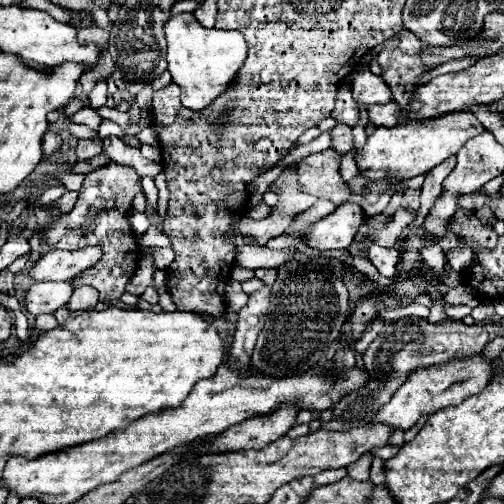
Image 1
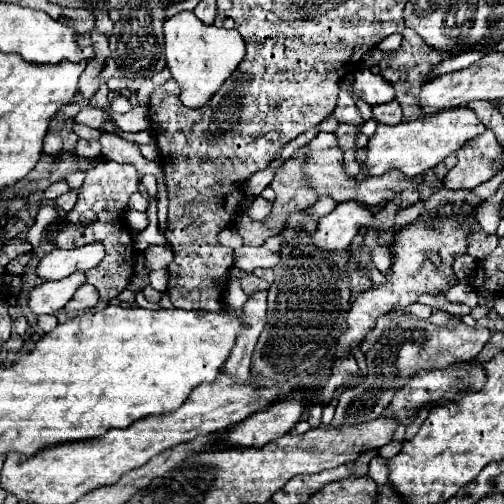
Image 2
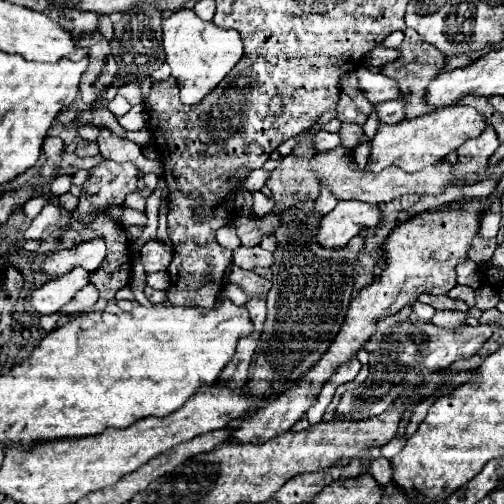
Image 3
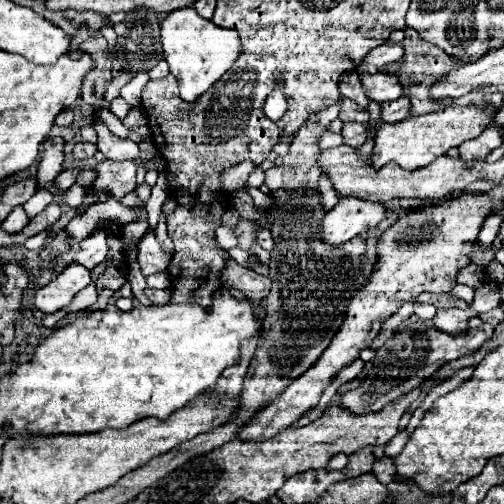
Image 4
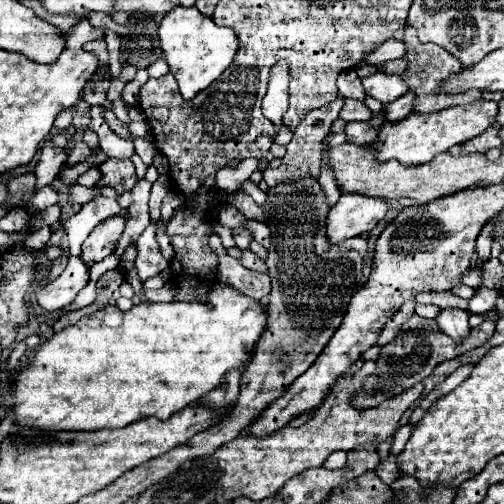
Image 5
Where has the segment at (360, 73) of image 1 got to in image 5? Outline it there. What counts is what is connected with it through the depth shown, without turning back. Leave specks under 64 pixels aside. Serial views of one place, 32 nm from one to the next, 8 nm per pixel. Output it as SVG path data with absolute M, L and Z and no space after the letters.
M372 74L362 80L364 90L368 96L380 100L382 104L390 104L408 92L408 84L404 84L402 76L388 76L388 74Z

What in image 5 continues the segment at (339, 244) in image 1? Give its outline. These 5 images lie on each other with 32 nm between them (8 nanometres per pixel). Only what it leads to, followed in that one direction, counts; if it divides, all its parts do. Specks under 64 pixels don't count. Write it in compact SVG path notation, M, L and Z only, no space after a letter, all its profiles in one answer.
M342 194L326 218L330 242L340 242L352 236L370 232L388 212L386 200L372 200L372 196Z

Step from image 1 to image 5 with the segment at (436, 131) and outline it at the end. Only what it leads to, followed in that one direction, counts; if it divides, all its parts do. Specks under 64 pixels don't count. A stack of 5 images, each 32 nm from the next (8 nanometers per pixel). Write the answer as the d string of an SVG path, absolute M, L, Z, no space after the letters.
M474 100L470 104L464 106L450 106L444 108L440 112L434 114L418 114L412 112L408 118L392 124L386 122L380 132L378 132L378 140L374 144L376 148L376 158L380 162L396 158L400 160L404 166L416 166L416 164L426 164L430 162L434 156L438 156L440 152L446 152L450 146L454 144L462 144L470 138L480 136L484 130L488 130L498 116L498 102L494 100Z

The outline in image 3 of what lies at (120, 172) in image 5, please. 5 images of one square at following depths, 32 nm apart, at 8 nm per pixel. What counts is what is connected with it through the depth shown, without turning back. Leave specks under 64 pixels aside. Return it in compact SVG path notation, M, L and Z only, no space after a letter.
M102 160L90 170L90 180L82 186L82 200L72 218L88 220L90 212L104 210L108 204L122 204L126 194L138 190L138 168L132 162Z

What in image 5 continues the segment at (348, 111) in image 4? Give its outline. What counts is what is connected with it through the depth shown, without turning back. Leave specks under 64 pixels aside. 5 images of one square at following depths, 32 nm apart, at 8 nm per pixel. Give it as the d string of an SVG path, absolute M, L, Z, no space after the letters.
M348 98L344 108L340 110L340 118L346 120L346 122L352 122L352 120L370 120L372 118L372 110L362 100Z

